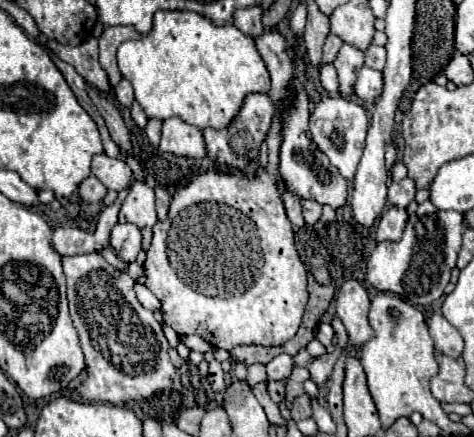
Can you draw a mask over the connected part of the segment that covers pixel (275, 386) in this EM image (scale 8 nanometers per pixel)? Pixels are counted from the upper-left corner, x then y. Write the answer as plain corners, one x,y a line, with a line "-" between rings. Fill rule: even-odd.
268,380
268,394
276,404
284,398
284,386
286,386
286,380

